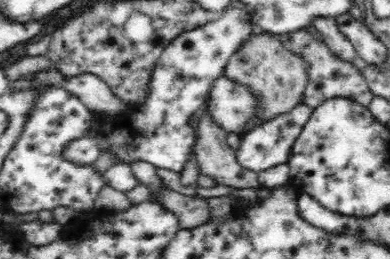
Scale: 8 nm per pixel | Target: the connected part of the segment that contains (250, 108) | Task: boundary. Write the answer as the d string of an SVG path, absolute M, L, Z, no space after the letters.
M222 73L211 88L205 110L222 129L244 134L257 113L257 98L247 86L237 84Z

